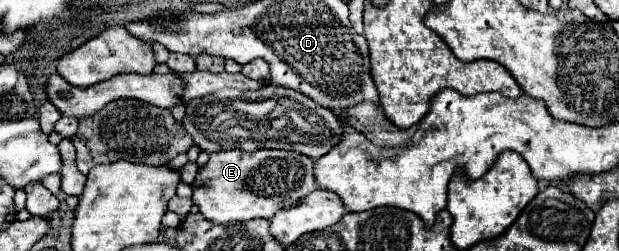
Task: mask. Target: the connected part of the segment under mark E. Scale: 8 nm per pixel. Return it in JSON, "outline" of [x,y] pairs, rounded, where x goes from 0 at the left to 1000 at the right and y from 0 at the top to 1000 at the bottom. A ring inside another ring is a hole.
{"outline":[[[365,598],[339,614],[339,637],[320,677],[310,805],[342,892],[401,884],[410,869],[436,876],[449,837],[481,813],[507,765],[507,645],[498,622],[465,598]]]}

